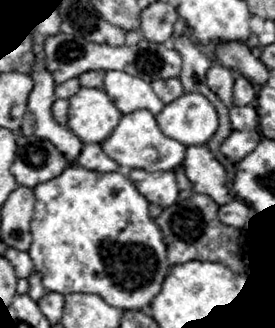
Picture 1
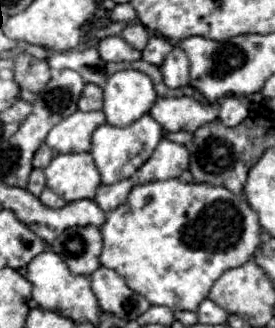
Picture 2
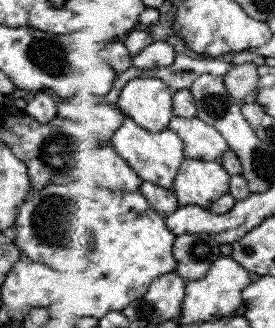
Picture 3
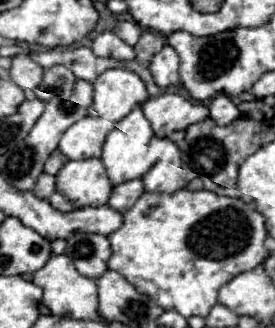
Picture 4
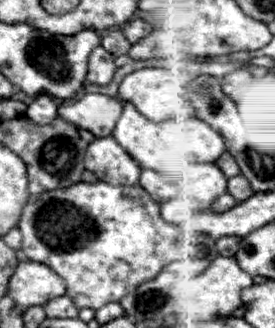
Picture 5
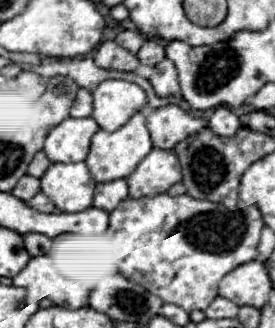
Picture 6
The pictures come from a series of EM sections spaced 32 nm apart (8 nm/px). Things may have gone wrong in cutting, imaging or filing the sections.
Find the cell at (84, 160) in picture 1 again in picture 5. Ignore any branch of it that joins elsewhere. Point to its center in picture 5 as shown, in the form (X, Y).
(159, 186)

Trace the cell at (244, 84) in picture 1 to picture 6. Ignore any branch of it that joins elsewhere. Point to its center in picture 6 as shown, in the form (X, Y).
(133, 41)

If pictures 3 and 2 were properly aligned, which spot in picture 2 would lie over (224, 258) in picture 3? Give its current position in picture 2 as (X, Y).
(50, 253)

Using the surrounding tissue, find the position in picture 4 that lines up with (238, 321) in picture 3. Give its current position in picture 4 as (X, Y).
(45, 320)

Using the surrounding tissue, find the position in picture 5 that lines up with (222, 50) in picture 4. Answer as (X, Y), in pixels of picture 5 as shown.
(43, 48)

